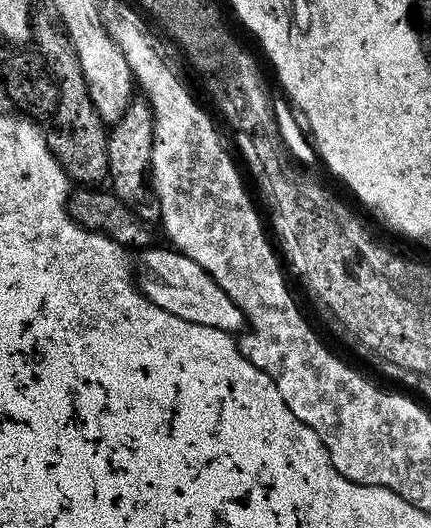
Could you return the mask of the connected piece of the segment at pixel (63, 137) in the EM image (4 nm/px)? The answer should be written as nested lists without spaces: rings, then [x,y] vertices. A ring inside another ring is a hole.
[[[35,16],[32,21],[33,44],[38,44],[37,52],[50,76],[57,79],[58,86],[58,106],[49,122],[50,129],[45,130],[46,145],[71,182],[82,187],[94,187],[105,182],[110,175],[108,143],[106,142],[108,125],[107,122],[100,119],[100,115],[92,103],[92,95],[88,95],[88,83],[84,83],[84,75],[80,71],[80,61],[66,37],[66,30],[53,16],[50,17]]]

